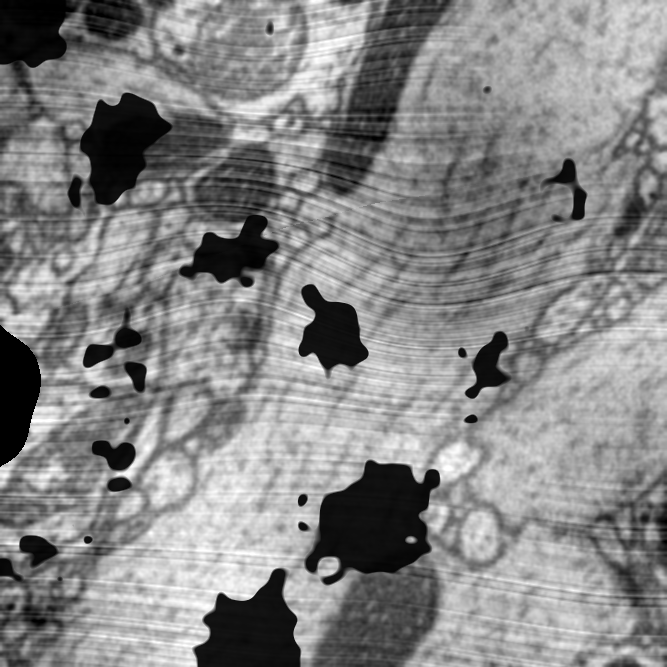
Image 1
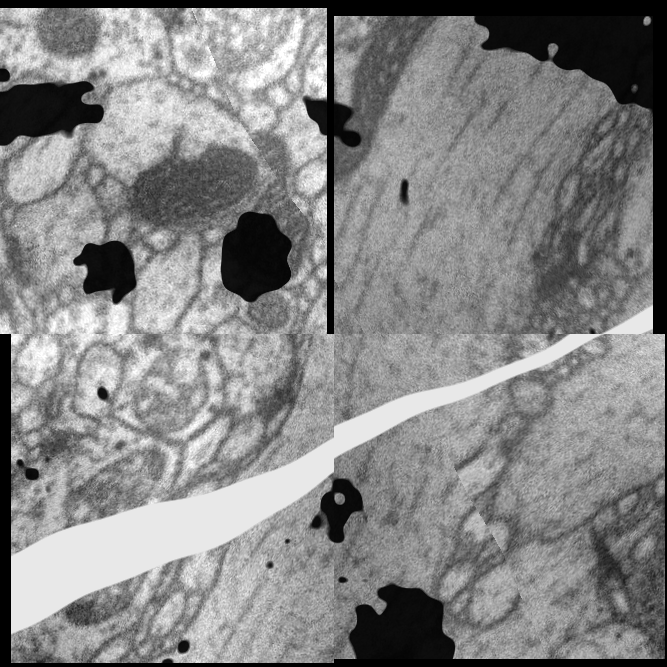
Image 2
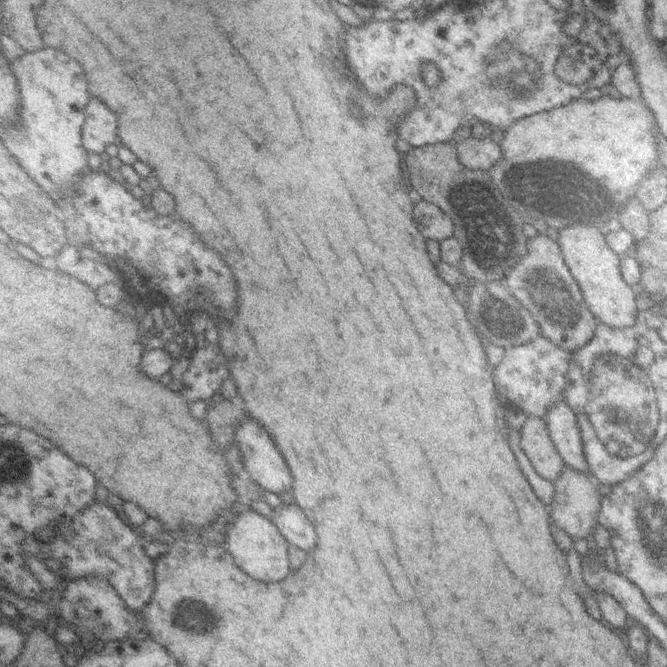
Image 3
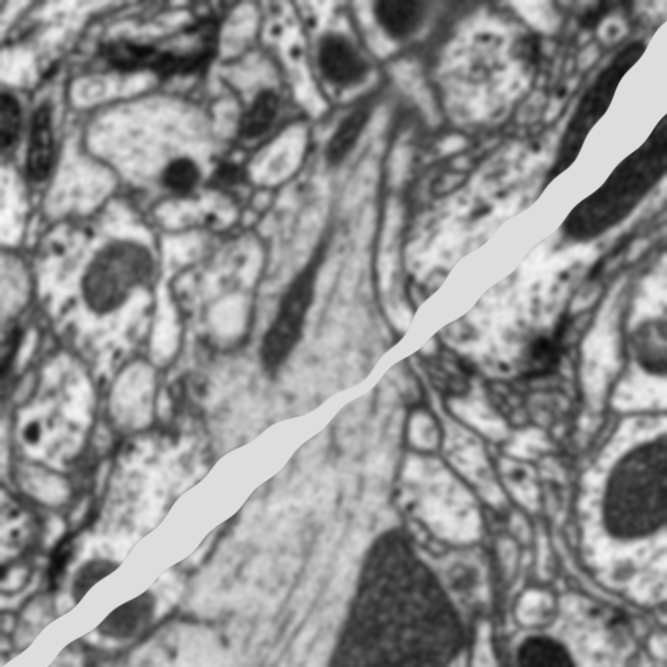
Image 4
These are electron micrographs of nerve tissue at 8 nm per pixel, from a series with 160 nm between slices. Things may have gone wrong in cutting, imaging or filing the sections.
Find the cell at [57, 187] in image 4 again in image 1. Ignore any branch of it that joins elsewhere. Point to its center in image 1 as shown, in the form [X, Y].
[128, 230]

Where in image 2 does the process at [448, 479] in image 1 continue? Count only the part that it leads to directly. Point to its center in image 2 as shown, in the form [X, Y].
[482, 471]

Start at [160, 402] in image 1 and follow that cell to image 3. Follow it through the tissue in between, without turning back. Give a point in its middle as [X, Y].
[560, 424]

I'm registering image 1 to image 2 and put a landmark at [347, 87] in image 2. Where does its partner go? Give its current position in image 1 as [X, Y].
[348, 99]

